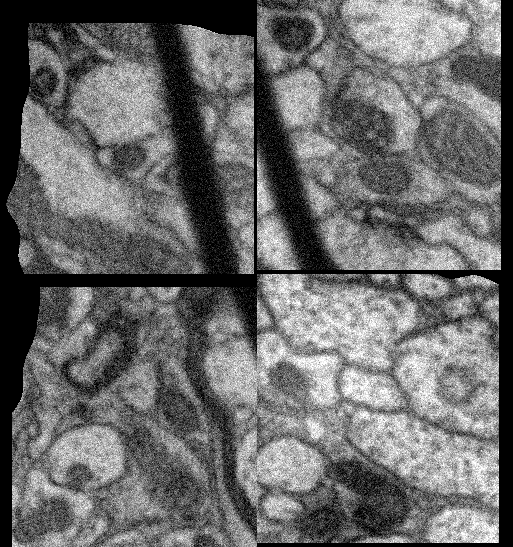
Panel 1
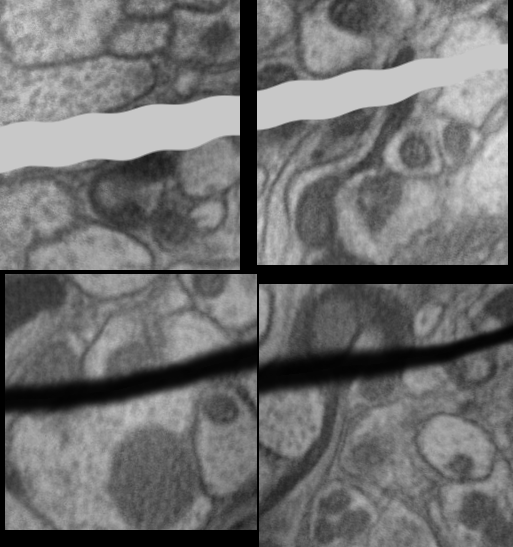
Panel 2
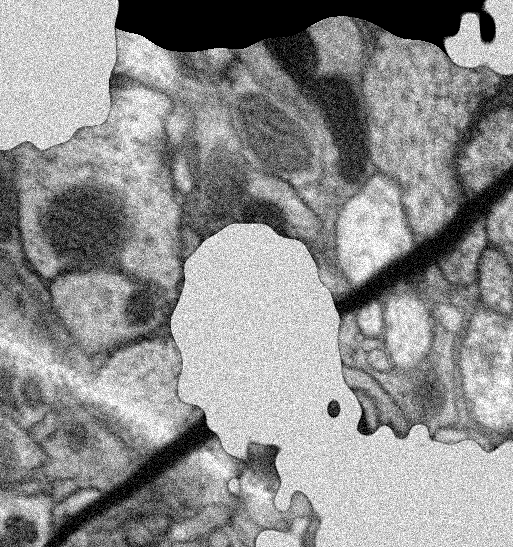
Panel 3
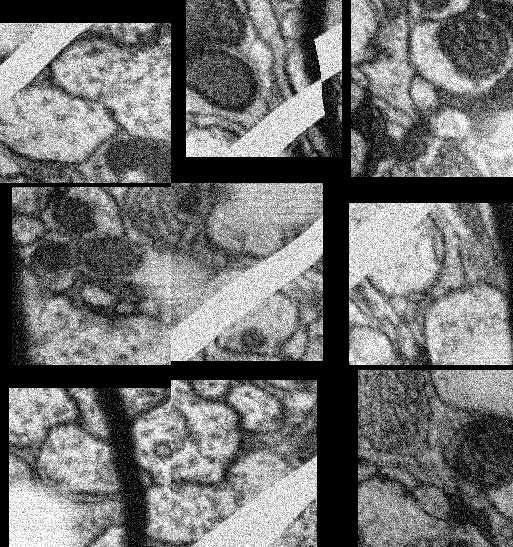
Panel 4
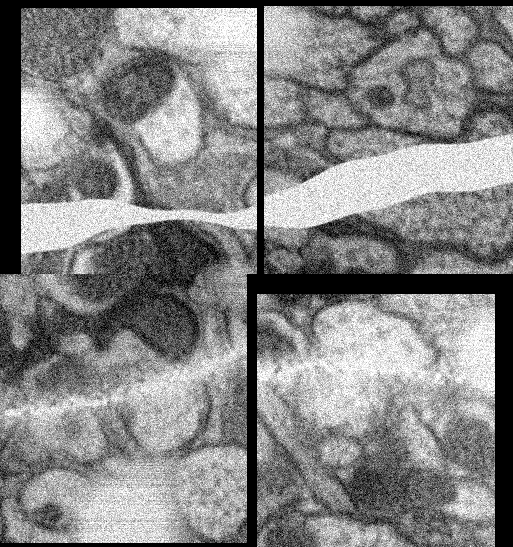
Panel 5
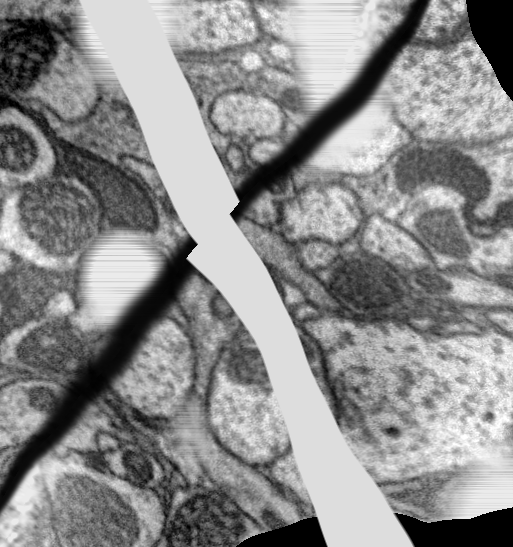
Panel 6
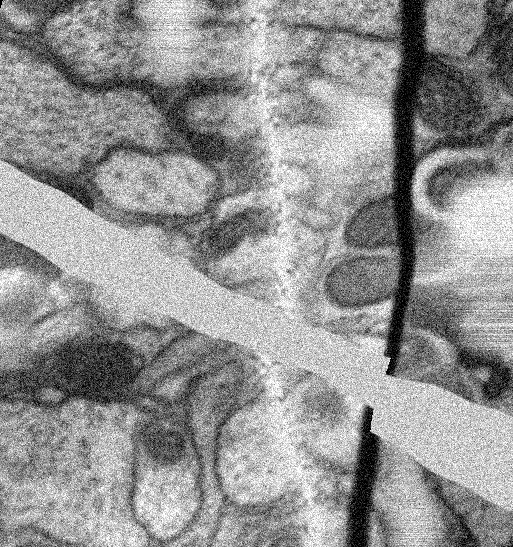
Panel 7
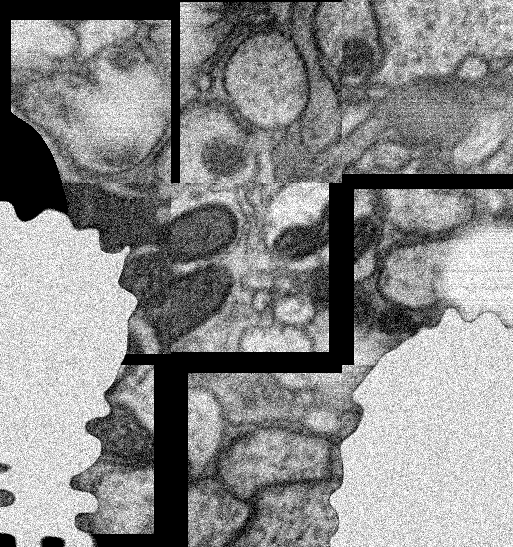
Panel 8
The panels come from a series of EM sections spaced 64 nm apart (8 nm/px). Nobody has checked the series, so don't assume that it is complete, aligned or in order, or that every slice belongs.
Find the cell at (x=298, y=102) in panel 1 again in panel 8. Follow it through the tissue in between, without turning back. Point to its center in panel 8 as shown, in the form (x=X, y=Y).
(x=436, y=202)

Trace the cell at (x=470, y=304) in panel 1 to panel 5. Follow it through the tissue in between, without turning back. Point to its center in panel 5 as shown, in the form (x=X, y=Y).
(x=404, y=20)

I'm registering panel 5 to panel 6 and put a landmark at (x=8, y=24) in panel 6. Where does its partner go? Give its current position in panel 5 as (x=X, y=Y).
(x=131, y=53)

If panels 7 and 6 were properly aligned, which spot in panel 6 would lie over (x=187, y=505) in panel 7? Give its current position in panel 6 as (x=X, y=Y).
(x=225, y=419)

